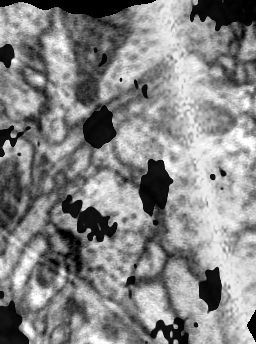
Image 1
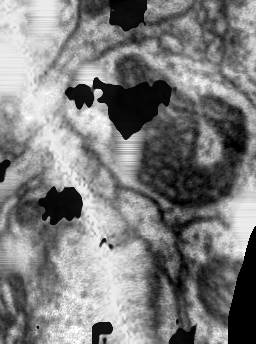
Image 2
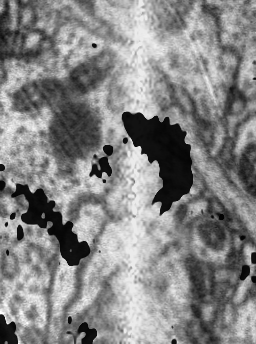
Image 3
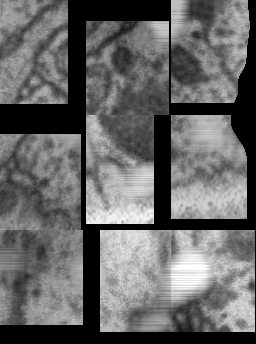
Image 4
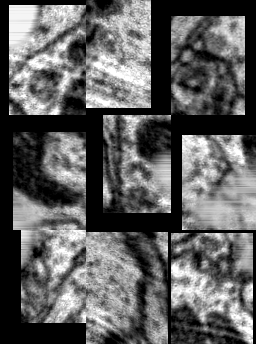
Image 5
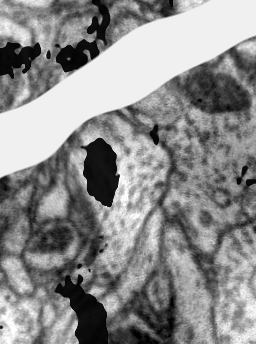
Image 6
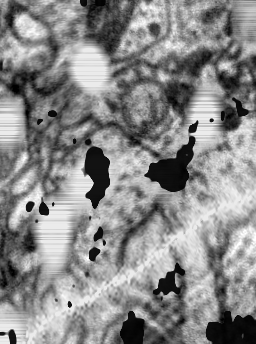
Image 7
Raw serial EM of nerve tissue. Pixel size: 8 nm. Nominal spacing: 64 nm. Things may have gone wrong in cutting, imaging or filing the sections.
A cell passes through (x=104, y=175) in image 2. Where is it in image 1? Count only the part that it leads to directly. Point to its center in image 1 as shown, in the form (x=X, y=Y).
(x=152, y=265)

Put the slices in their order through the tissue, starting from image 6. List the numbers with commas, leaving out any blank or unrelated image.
6, 7, 1, 3, 4, 5, 2

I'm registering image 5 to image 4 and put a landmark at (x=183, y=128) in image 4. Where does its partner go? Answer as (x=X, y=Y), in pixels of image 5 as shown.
(x=59, y=168)

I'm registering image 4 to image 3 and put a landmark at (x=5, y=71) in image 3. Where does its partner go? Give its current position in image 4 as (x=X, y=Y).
(x=203, y=35)

